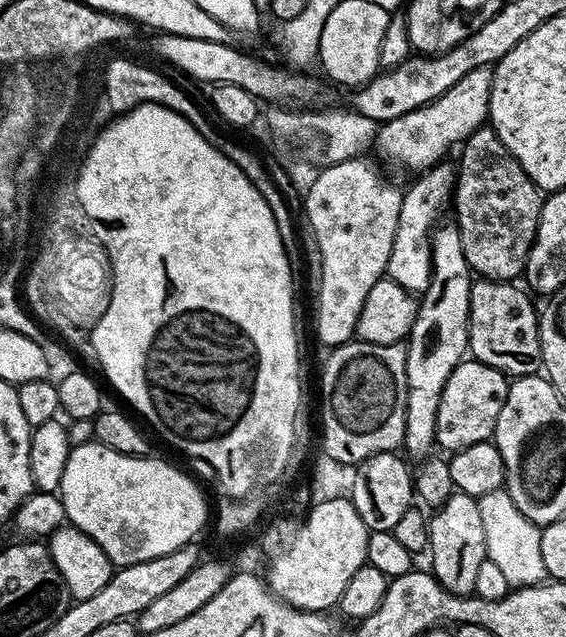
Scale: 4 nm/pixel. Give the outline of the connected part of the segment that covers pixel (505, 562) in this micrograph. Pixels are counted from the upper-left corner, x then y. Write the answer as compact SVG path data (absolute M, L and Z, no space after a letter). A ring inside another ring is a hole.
M508 490L492 491L477 499L479 517L483 517L485 534L485 554L490 564L497 566L497 571L510 584L510 588L535 587L546 582L547 576L543 565L541 548L541 527L532 523L511 501Z

